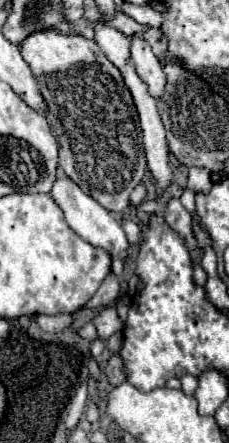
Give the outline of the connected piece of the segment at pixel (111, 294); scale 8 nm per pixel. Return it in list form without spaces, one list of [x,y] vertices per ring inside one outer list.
[[[108,274],[100,286],[100,290],[92,296],[92,300],[86,304],[88,308],[98,308],[98,306],[108,306],[110,302],[116,300],[120,292],[120,284],[118,284],[118,278],[114,274]]]

